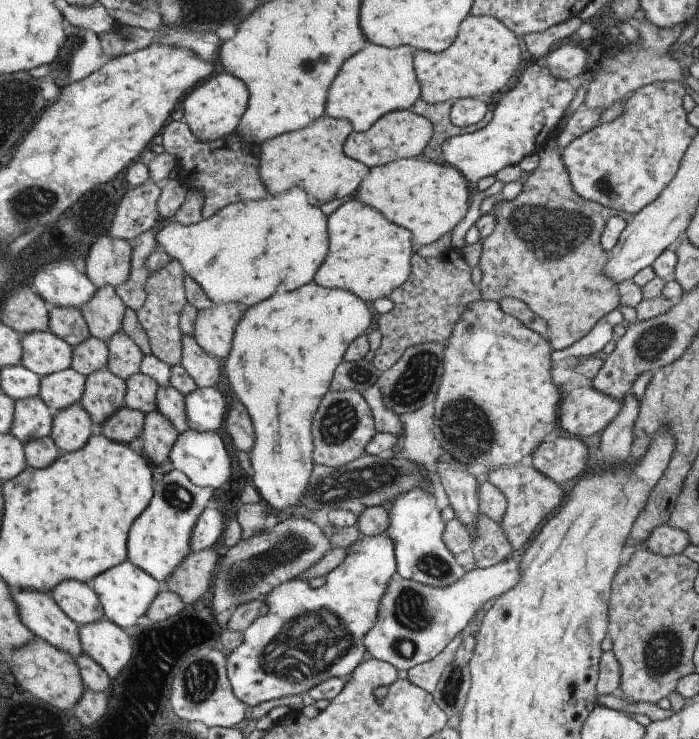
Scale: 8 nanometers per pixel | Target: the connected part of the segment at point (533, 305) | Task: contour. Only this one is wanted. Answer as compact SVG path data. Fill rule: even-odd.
M547 139L537 150L537 167L522 182L517 196L494 204L491 214L495 226L491 234L481 240L478 260L481 279L477 285L483 299L500 301L503 297L511 297L525 303L546 325L545 340L551 350L558 351L585 336L599 318L616 309L620 302L618 284L607 280L602 273L607 258L607 252L600 245L600 236L606 223L603 220L603 206L573 192L568 172L560 159L560 151L555 148L555 140ZM543 210L549 212L549 216L543 216Z

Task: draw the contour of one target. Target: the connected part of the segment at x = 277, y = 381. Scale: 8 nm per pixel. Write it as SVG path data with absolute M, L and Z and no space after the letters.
M309 282L305 286L301 286L299 290L293 290L293 292L281 292L281 294L275 294L251 308L247 308L245 312L241 315L241 318L236 324L232 340L230 342L230 349L228 350L228 355L224 358L223 370L225 371L225 376L227 377L227 382L235 394L235 398L245 406L249 418L251 418L251 424L253 424L253 434L254 441L252 442L251 448L248 453L248 460L250 462L250 467L252 468L252 474L249 476L252 482L252 486L256 489L256 492L260 496L261 500L267 504L267 506L272 507L276 513L285 508L285 506L295 506L295 504L300 504L300 498L304 497L308 478L312 471L312 436L309 430L309 424L311 424L311 418L313 418L313 412L317 410L319 402L321 402L321 396L327 392L329 388L329 382L331 382L331 374L335 370L335 366L341 362L343 358L345 348L360 334L363 334L369 324L371 324L371 314L365 306L362 300L359 300L354 294L351 294L345 289L330 289L330 288L319 288L317 284Z

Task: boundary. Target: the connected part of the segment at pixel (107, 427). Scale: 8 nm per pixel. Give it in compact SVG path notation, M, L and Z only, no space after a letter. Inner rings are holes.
M128 406L114 410L100 425L101 435L108 439L127 444L142 432L144 414Z

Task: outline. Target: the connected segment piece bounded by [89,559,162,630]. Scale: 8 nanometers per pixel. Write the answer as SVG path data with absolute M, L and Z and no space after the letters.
M125 559L118 565L112 566L102 573L96 574L89 582L89 586L96 592L99 604L102 606L104 618L123 629L137 625L137 619L147 614L151 599L162 589L150 574L131 564Z

